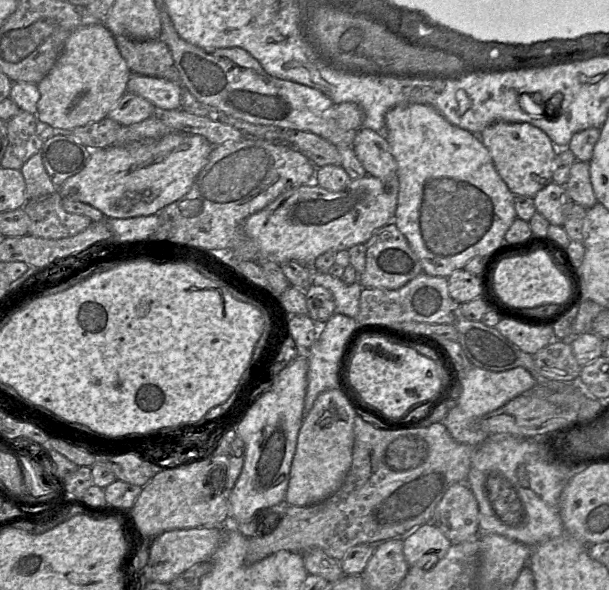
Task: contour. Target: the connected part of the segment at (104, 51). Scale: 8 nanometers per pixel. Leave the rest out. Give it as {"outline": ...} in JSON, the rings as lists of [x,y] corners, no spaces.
{"outline":[[[99,22],[76,28],[66,40],[65,46],[48,74],[37,84],[40,98],[37,103],[37,119],[53,128],[74,129],[108,117],[109,112],[127,92],[131,71],[121,56],[114,36]]]}

